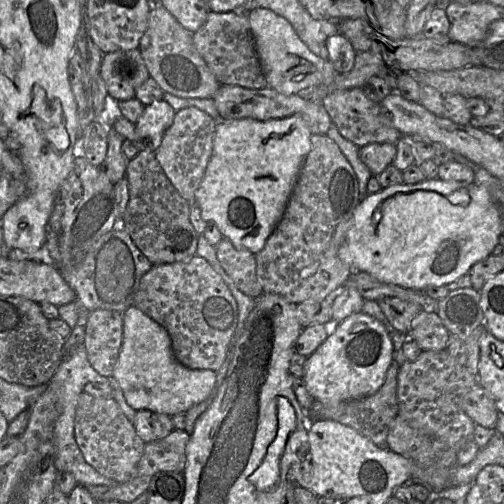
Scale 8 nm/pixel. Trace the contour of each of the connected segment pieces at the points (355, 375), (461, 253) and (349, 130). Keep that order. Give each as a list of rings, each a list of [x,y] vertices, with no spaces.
[[[360,311],[342,320],[335,331],[307,358],[303,380],[316,402],[336,406],[376,393],[383,385],[393,360],[392,336],[386,325]]]
[[[438,178],[425,179],[416,184],[401,183],[387,188],[381,188],[379,192],[368,194],[362,199],[355,208],[352,225],[347,231],[338,255],[350,267],[351,275],[353,272],[366,272],[384,283],[424,291],[428,286],[445,286],[457,278],[468,274],[470,268],[475,263],[491,255],[493,248],[502,240],[502,229],[501,212],[486,187],[475,183],[462,183],[452,180],[444,181]]]
[[[360,88],[339,90],[321,101],[340,134],[353,144],[363,147],[370,143],[396,143],[403,136],[392,123],[391,116],[380,104],[365,96]]]

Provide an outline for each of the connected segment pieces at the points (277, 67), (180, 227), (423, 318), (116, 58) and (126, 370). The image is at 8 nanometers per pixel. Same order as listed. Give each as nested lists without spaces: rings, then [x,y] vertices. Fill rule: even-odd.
[[[252,8],[249,23],[267,85],[284,95],[298,94],[303,89],[322,83],[326,59],[312,53],[292,24],[267,8]]]
[[[145,149],[129,161],[126,178],[129,201],[124,214],[124,226],[148,259],[156,265],[181,262],[196,255],[200,234],[191,222],[192,205],[165,174],[156,152]]]
[[[422,309],[412,321],[408,337],[415,340],[422,350],[440,351],[445,349],[449,334],[438,314],[433,309]]]
[[[139,48],[105,54],[100,74],[115,109],[116,104],[136,98],[137,90],[150,78]]]
[[[135,306],[123,314],[122,345],[113,377],[133,409],[171,417],[186,413],[194,405],[209,398],[217,386],[215,371],[191,369],[183,365],[175,356],[167,330]]]

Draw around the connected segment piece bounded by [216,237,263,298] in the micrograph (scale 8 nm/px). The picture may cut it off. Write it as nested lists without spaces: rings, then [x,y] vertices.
[[[224,237],[216,246],[218,258],[239,290],[255,298],[263,292],[258,280],[255,254],[238,249]]]

